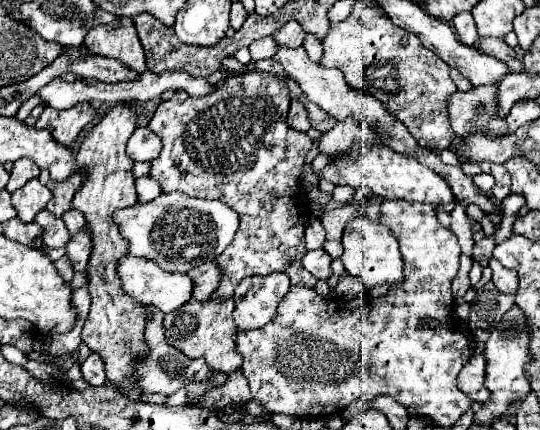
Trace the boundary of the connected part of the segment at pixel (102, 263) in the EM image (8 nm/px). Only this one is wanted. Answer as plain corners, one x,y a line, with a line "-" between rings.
115,104
105,112
103,120
85,134
85,140
77,152
77,162
79,166
87,168
87,176
73,198
73,208
85,214
87,232
93,238
93,254
87,266
91,310
83,326
83,342
103,358
109,382
121,386
125,378
131,380
131,386
125,388
125,396
135,402
139,402
143,396
143,390
135,384
135,362
147,356
147,316
143,314
143,304
127,296
119,284
117,264
123,256
127,256
127,240
119,236
119,228
115,228
111,216
117,208
127,208
137,202
135,176
131,172
135,162
125,152
127,140
137,128
137,116
139,114
129,104

